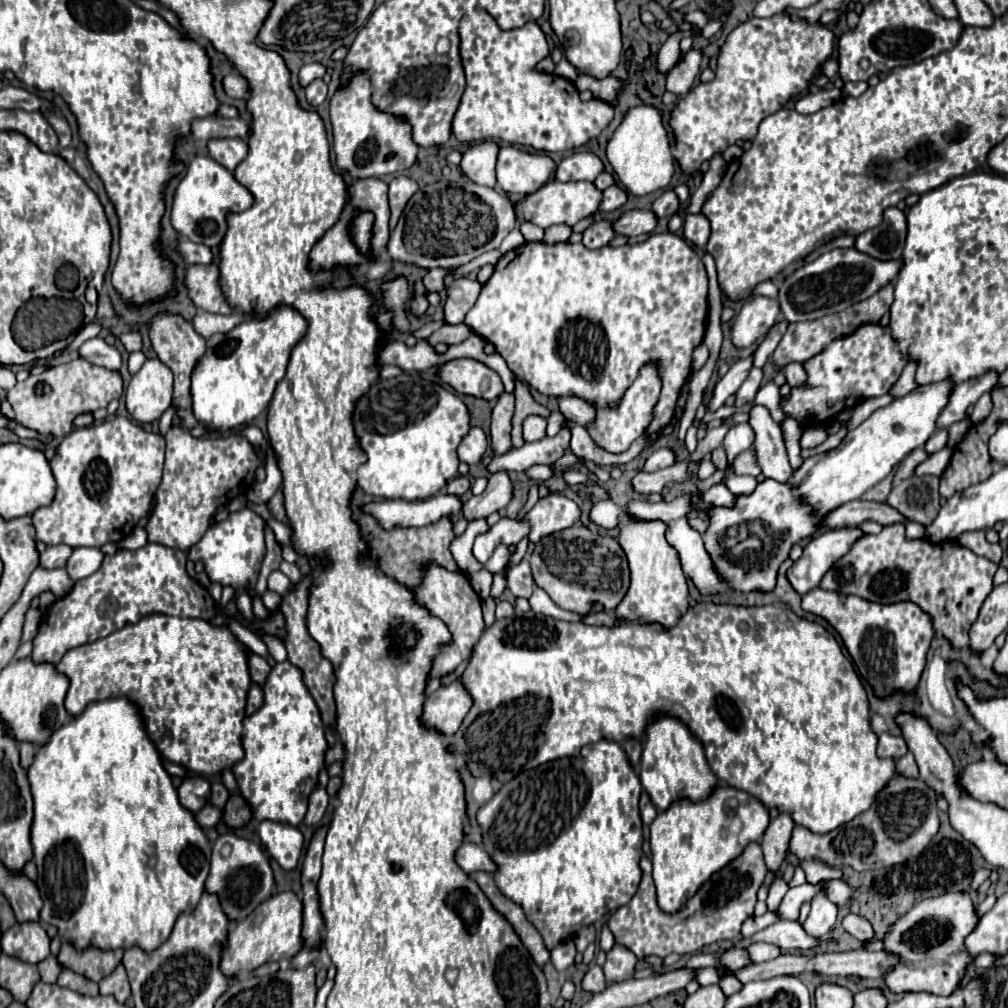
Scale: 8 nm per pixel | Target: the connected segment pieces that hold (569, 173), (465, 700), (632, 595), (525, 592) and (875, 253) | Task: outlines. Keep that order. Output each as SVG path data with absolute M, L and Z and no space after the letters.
M574 152L572 156L564 158L556 172L554 178L560 182L572 182L572 180L594 180L600 172L604 170L602 160L592 154L592 152Z
M462 678L432 692L424 704L424 724L452 736L458 732L464 716L470 712L474 700L466 690Z
M624 516L618 542L628 556L632 582L628 594L616 608L618 620L660 624L664 628L672 628L688 610L688 582L680 572L680 564L676 564L676 552L672 552L672 546L666 542L664 532L664 522L638 522Z
M522 560L520 564L512 566L508 570L508 590L516 596L516 598L530 598L532 596L532 588L534 588L534 578L530 572L530 564L528 560Z
M898 208L884 210L880 226L856 236L854 248L876 260L900 260L906 240L906 216Z

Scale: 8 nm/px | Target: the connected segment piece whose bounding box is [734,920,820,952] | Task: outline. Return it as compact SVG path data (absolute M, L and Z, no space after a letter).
M780 920L764 930L760 930L758 934L754 934L752 938L742 938L738 940L734 946L748 946L752 942L772 942L782 950L814 950L820 946L820 940L814 936L808 936L804 932L804 928L798 922L790 922L790 920Z

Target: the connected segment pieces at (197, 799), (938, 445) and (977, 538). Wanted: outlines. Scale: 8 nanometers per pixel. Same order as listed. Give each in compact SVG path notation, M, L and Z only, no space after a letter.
M188 776L178 788L178 796L180 804L196 814L210 802L210 784L202 776Z
M946 426L946 428L940 428L940 430L928 440L928 444L924 446L924 450L926 450L928 454L934 454L934 452L946 448L946 446L948 446L948 426Z
M974 530L974 532L964 532L958 537L958 542L964 544L966 548L972 550L975 554L979 556L984 556L988 560L996 560L1000 562L1002 558L1002 548L1000 544L992 544L986 540L985 530Z

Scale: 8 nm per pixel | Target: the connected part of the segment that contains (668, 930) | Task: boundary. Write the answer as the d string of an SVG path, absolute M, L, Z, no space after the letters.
M750 842L740 856L736 856L732 862L728 862L722 870L714 872L702 888L686 902L684 908L680 908L674 914L662 912L656 902L656 886L652 880L652 862L648 856L640 860L640 868L644 872L642 882L638 886L638 892L634 898L620 906L610 918L608 926L616 938L618 944L624 944L628 950L632 950L638 958L644 958L648 954L656 954L664 958L666 954L692 954L696 950L702 950L704 946L722 942L722 940L736 940L740 938L742 924L754 916L756 906L756 894L762 886L768 868L762 858L762 848L758 842Z

